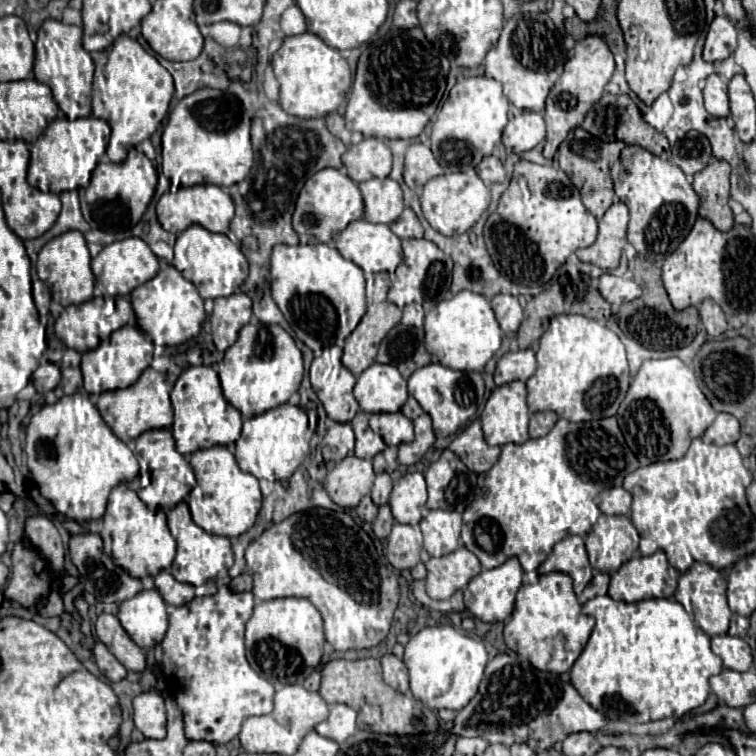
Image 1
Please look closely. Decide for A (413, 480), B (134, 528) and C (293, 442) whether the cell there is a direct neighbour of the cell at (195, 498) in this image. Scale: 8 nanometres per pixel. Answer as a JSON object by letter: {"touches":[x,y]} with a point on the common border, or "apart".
{"A":"apart","B":"apart","C":{"touches":[241,469]}}

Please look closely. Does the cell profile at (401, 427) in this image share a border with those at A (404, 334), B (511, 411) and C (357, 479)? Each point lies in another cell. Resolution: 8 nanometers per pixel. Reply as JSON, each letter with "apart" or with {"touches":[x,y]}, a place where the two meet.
{"A":"apart","B":"apart","C":"apart"}

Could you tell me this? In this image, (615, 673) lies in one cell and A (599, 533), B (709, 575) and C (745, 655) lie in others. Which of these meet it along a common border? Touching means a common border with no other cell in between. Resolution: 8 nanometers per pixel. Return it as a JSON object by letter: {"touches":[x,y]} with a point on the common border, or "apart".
{"A":{"touches":[603,571]},"B":{"touches":[681,604]},"C":{"touches":[715,653]}}

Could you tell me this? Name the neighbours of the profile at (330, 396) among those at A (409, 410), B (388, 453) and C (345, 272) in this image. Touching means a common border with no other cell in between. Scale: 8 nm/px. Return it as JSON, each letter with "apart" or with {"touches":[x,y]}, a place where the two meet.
{"A":"apart","B":"apart","C":{"touches":[335,345]}}

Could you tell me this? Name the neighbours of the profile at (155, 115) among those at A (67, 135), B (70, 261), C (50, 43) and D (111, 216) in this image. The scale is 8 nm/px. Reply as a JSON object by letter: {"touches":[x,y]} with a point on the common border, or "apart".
{"A":{"touches":[109,127]},"B":"apart","C":{"touches":[92,83]},"D":{"touches":[123,160]}}

